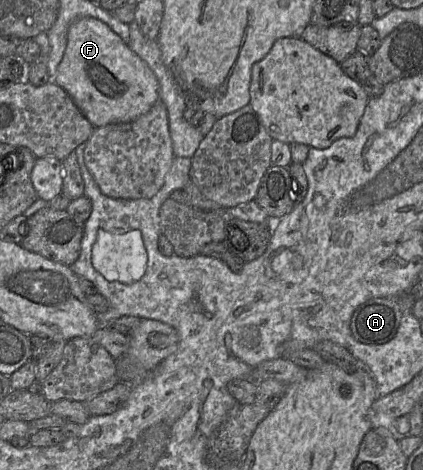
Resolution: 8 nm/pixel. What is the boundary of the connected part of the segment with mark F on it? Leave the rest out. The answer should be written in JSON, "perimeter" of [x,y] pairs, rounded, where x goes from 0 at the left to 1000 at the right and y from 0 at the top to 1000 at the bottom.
{"perimeter":[[[215,36],[189,38],[165,55],[158,98],[125,174],[156,194],[222,272],[310,260],[348,240],[376,213],[376,177],[348,134],[255,53]]]}

